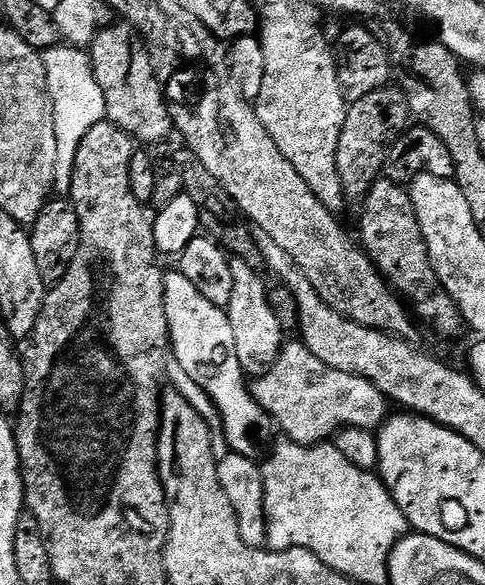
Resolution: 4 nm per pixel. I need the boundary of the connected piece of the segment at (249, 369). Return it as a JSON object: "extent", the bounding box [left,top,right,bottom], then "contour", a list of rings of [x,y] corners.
{"extent":[226,257,286,376],"contour":[[[233,257],[231,264],[234,288],[230,292],[230,304],[226,307],[226,313],[230,328],[234,328],[234,348],[238,348],[238,360],[245,375],[259,376],[276,363],[286,342],[286,330],[281,326],[278,316],[274,316],[270,290],[269,287],[264,287],[264,282],[260,279],[261,271],[238,257]]]}

